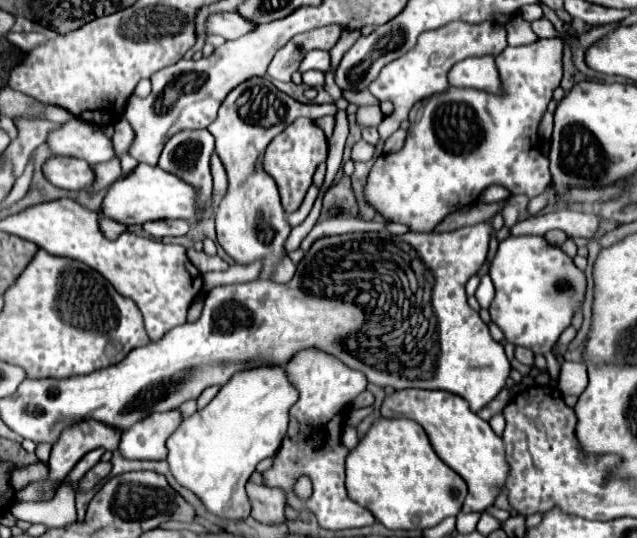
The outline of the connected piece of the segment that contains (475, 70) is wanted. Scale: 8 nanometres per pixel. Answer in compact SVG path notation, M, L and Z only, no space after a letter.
M471 56L451 68L451 86L455 88L475 88L501 96L503 86L495 66L495 56Z

